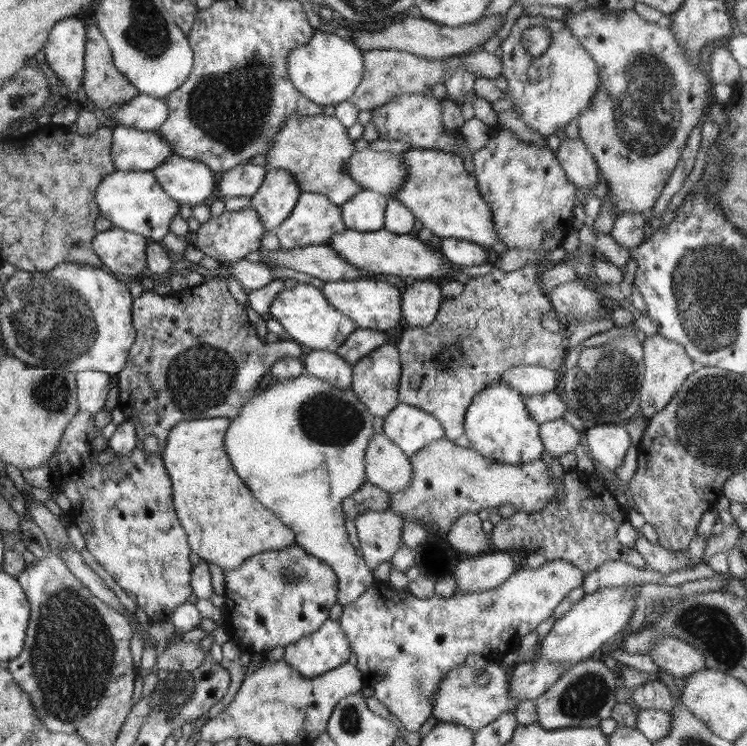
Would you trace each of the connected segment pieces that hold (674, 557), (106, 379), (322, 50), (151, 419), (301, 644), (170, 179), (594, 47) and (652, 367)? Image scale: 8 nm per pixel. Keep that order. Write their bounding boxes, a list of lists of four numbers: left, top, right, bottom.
[[634,530,687,575],[76,371,112,415],[288,28,364,107],[116,279,302,450],[284,620,351,678],[152,153,218,204],[564,8,712,215],[640,335,697,417]]

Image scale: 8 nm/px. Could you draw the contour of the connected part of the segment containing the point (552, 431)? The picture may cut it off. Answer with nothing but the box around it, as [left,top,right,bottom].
[539,418,584,457]

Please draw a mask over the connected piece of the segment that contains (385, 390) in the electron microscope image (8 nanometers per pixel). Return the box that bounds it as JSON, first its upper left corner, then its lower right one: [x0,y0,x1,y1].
[351,342,402,419]

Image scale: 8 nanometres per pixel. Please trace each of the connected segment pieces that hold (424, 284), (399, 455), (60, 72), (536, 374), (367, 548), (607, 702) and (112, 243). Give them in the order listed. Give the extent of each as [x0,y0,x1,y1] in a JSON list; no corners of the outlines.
[[402,279,443,327],[364,434,412,494],[45,16,86,93],[502,365,561,396],[356,509,405,571],[533,658,618,730],[92,226,147,278]]

